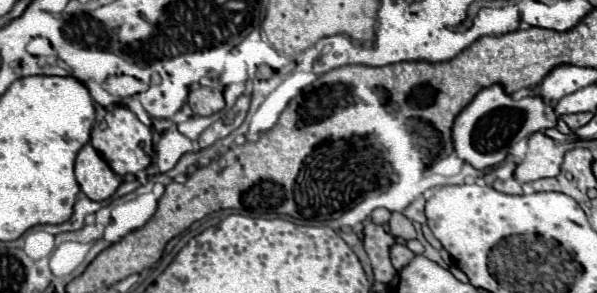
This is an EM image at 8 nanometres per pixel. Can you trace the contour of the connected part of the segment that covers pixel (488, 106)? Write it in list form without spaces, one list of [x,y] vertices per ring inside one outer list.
[[[494,84],[478,92],[470,106],[466,106],[466,110],[462,110],[462,114],[458,114],[458,118],[454,120],[454,150],[464,162],[472,164],[478,170],[486,170],[500,164],[508,156],[514,142],[520,142],[536,132],[554,128],[556,120],[558,116],[554,108],[540,96],[526,96],[522,100],[514,100],[504,90],[504,86]]]

